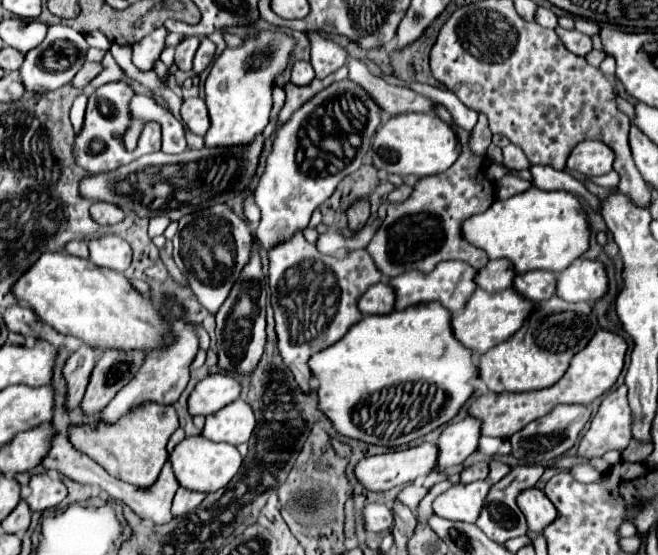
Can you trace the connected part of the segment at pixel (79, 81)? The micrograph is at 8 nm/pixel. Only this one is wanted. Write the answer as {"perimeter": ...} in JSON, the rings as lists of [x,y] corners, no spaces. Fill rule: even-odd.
{"perimeter":[[[85,62],[85,66],[79,70],[79,74],[73,78],[73,84],[77,88],[83,88],[87,86],[99,72],[103,70],[103,64],[101,62]]]}

